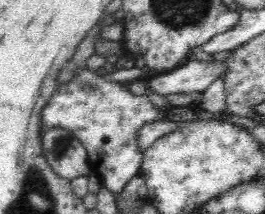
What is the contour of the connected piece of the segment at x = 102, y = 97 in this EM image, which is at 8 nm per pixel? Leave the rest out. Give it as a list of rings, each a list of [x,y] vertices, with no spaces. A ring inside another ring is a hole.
[[[80,69],[77,76],[72,77],[65,85],[58,84],[55,93],[45,104],[41,116],[41,132],[46,132],[48,128],[59,126],[73,132],[88,153],[88,163],[94,170],[102,186],[113,194],[120,192],[126,182],[140,172],[143,163],[143,152],[138,147],[137,134],[145,124],[166,120],[166,110],[154,106],[146,95],[136,96],[126,89],[125,84],[121,84],[107,77],[99,77],[96,72],[88,69]]]

